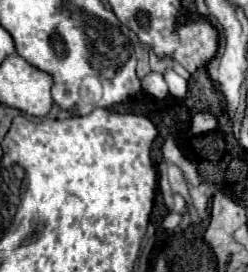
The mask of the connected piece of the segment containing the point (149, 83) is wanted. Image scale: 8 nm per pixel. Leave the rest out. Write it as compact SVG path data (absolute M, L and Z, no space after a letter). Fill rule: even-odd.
M152 72L141 83L142 89L156 98L164 99L169 95L168 86L160 74Z

